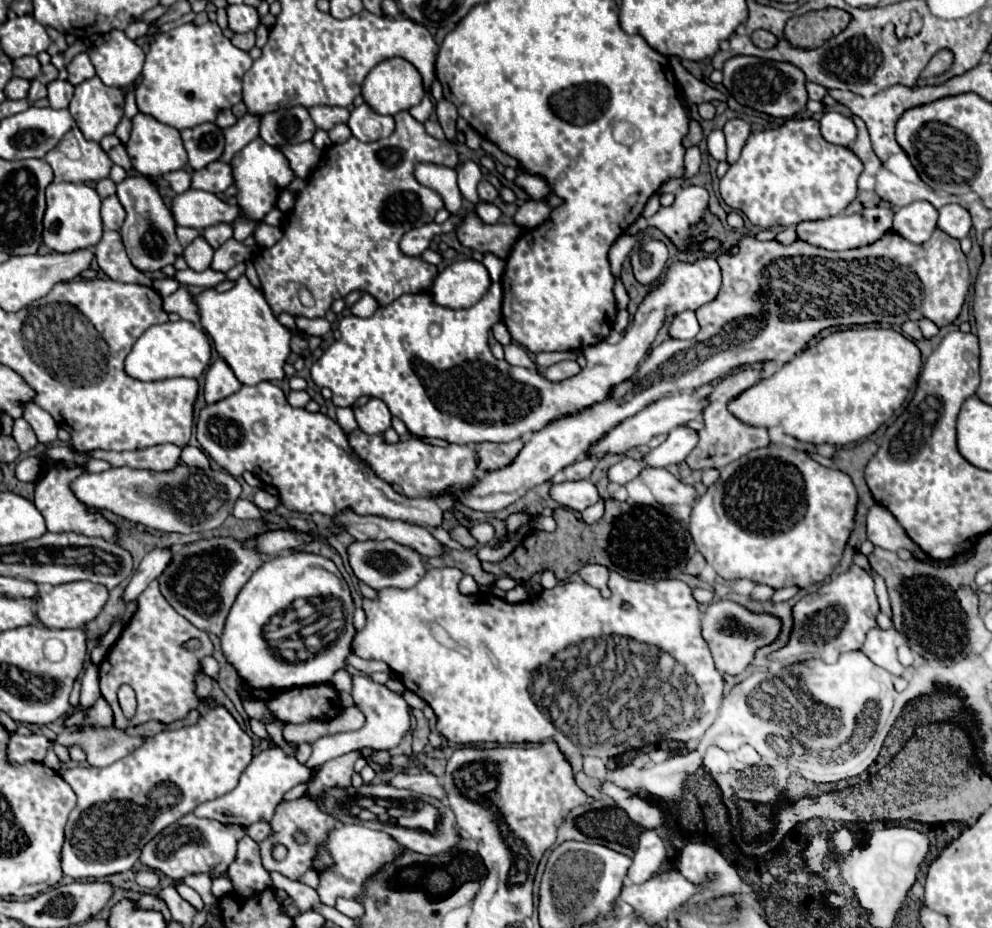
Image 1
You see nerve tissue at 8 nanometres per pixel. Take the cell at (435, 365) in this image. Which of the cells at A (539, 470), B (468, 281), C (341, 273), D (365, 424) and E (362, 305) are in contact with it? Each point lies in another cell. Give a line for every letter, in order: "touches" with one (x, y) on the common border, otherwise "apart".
A: touches (592, 403)
B: touches (460, 307)
C: touches (401, 295)
D: touches (385, 403)
E: touches (363, 317)

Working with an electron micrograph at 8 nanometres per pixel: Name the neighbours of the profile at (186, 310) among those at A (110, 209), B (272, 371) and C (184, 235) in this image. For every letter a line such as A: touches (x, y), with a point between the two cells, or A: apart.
A: apart
B: touches (195, 308)
C: apart

